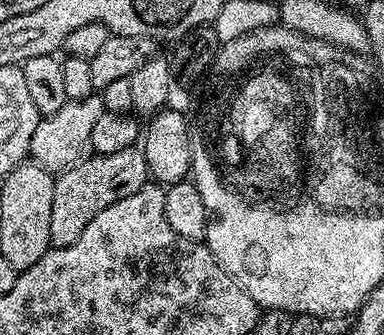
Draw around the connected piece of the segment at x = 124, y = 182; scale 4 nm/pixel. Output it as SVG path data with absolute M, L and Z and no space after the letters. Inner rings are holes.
M136 145L123 148L123 152L111 152L110 154L93 154L87 160L67 168L60 176L54 177L53 195L51 196L51 243L54 247L70 246L83 236L83 228L103 212L103 208L111 208L123 196L131 196L131 192L139 192L150 181L147 160L143 152Z

